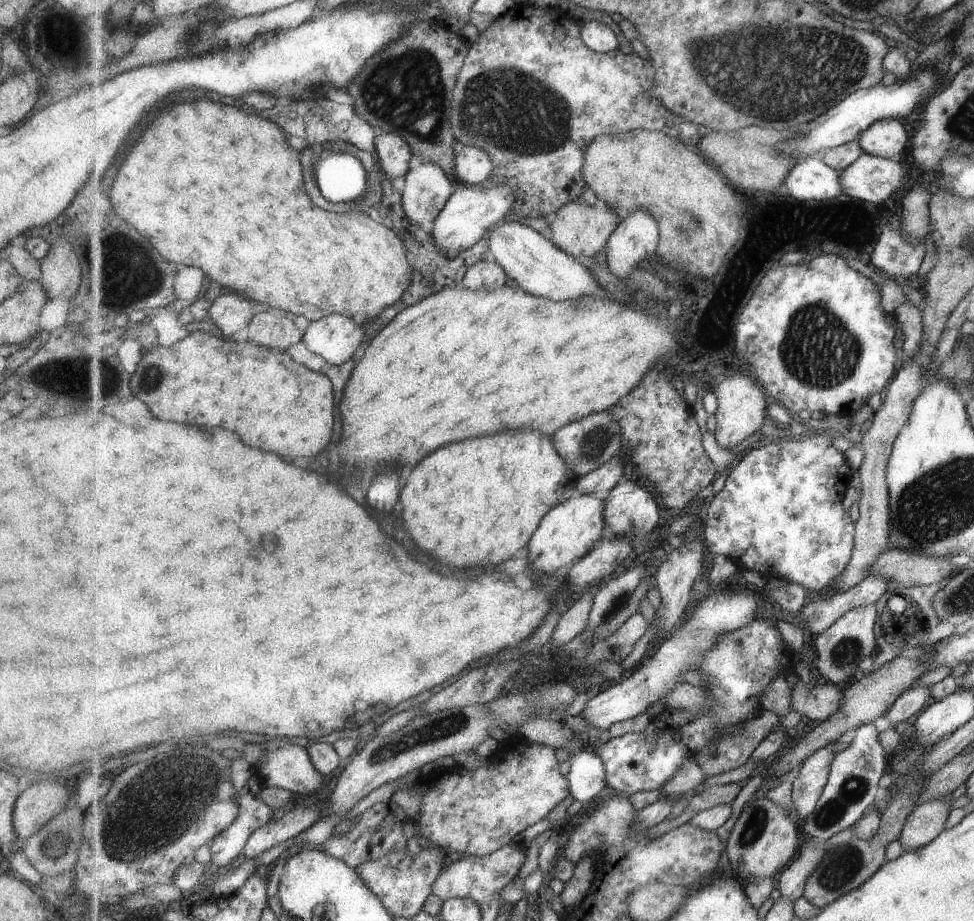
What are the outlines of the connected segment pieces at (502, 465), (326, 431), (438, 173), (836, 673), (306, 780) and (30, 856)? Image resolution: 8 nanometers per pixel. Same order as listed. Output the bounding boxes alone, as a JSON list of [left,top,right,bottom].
[[401,430,580,568],[137,334,335,458],[403,163,457,227],[815,604,879,686],[256,743,327,794],[21,803,83,877]]

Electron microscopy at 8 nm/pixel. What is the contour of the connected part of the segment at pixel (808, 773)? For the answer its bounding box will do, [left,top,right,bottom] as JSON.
[792,742,837,826]

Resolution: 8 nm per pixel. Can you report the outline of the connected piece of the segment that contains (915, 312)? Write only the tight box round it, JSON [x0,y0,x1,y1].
[893,302,922,360]

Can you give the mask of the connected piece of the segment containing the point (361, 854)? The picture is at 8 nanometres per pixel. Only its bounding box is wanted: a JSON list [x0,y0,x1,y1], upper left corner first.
[320,800,408,869]

